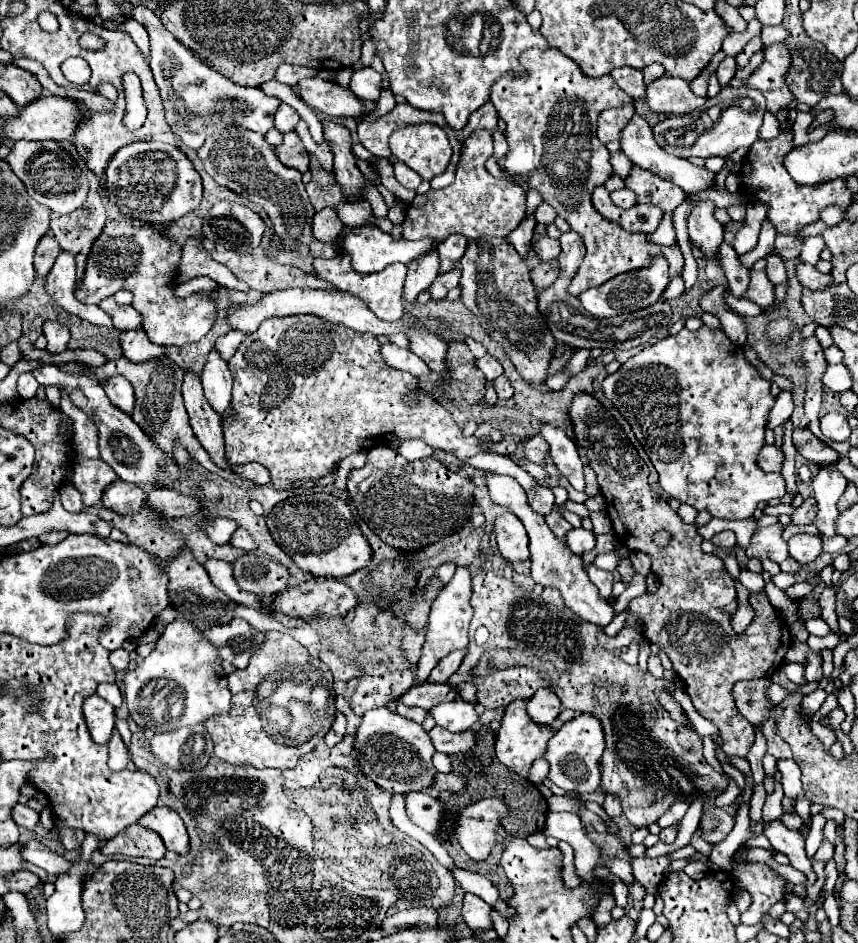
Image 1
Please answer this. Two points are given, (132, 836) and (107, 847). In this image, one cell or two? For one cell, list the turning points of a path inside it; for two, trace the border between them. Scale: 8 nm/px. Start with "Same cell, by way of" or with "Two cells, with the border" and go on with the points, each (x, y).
Same cell, by way of (119, 840)

